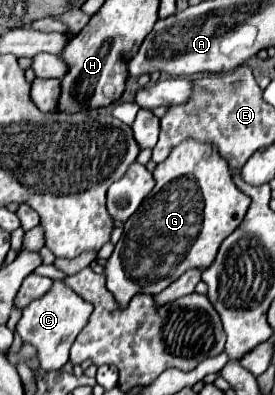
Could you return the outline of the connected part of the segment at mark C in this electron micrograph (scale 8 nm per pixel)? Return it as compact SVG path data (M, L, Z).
M56 281L54 287L40 299L34 299L22 311L22 319L16 325L16 333L24 343L30 343L38 351L40 367L44 371L56 371L68 361L68 351L78 333L86 327L88 317L92 315L92 305L86 303L78 293L66 287L62 281Z

